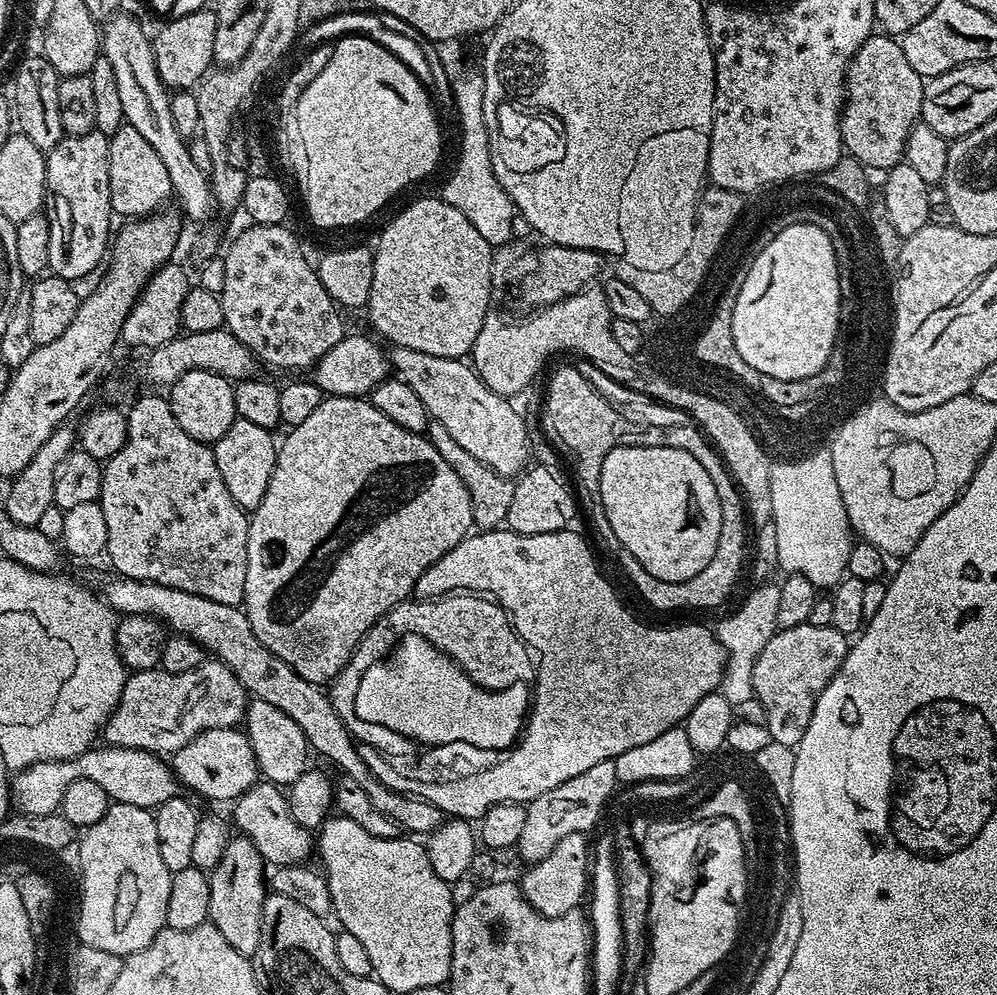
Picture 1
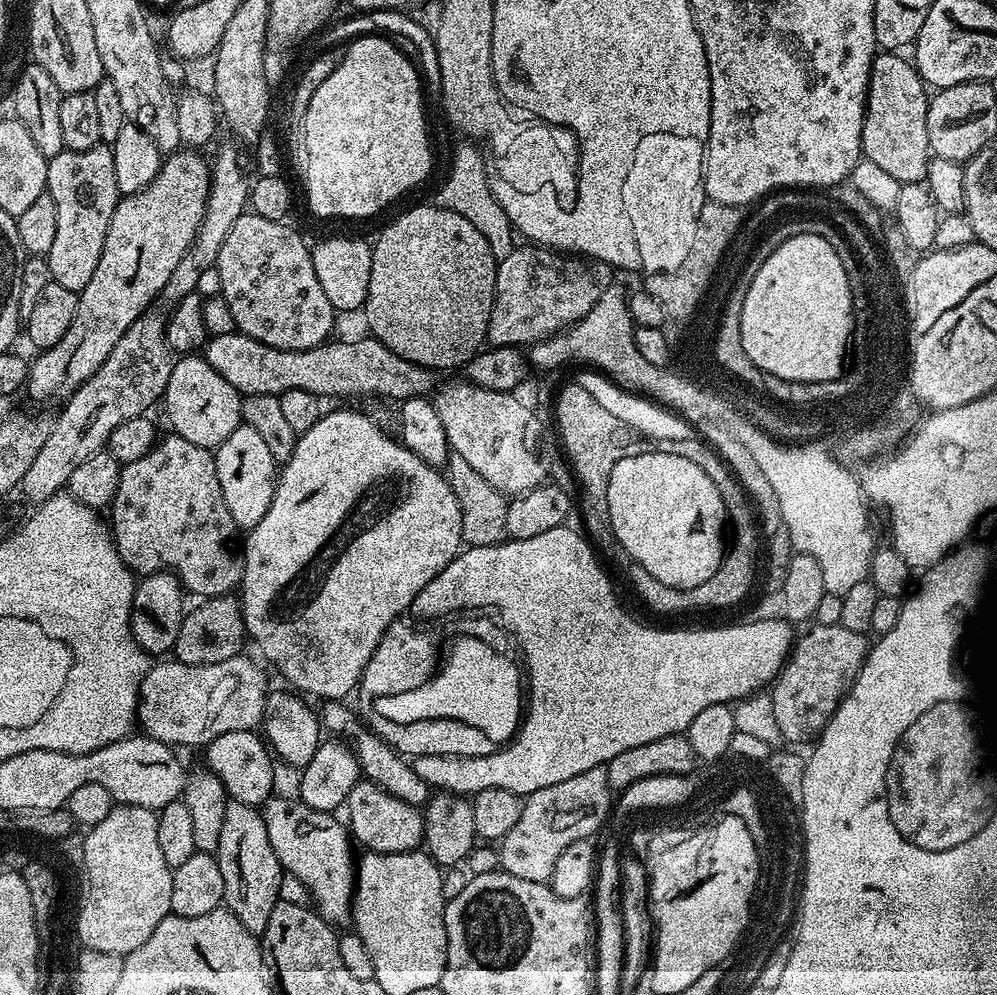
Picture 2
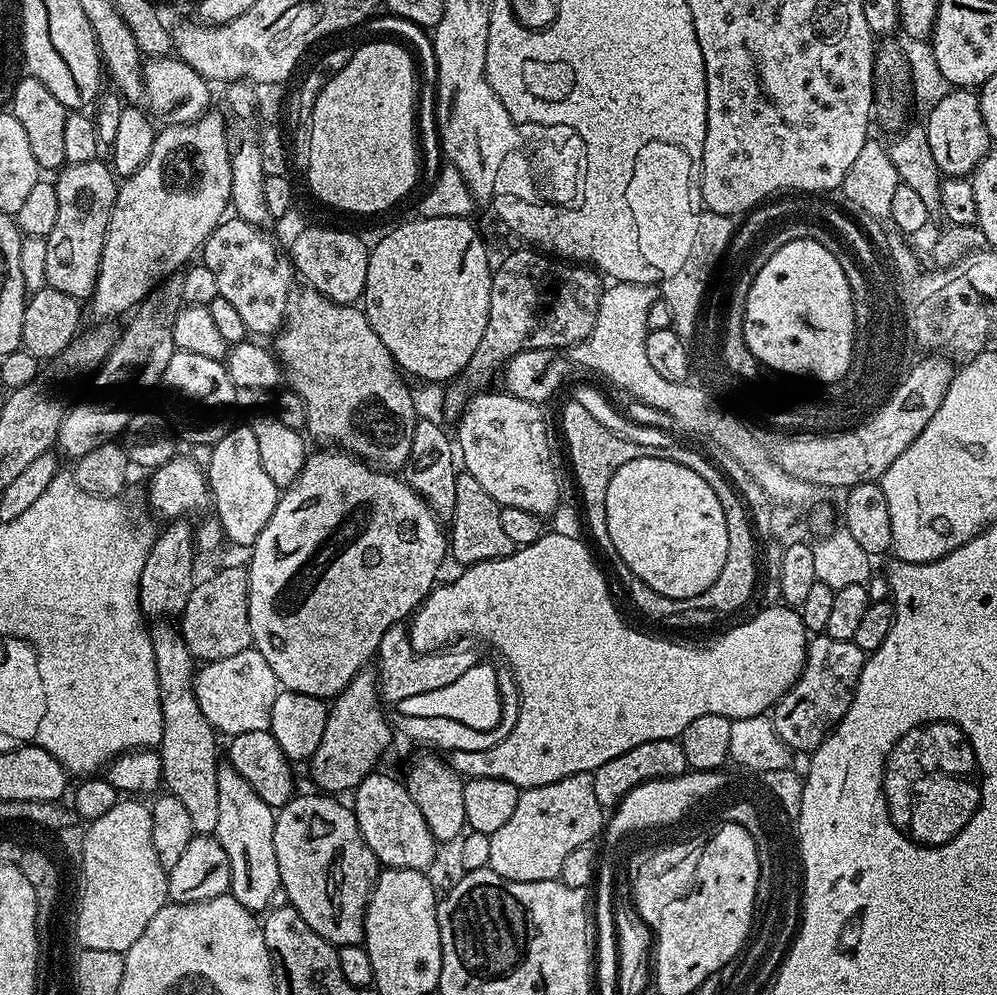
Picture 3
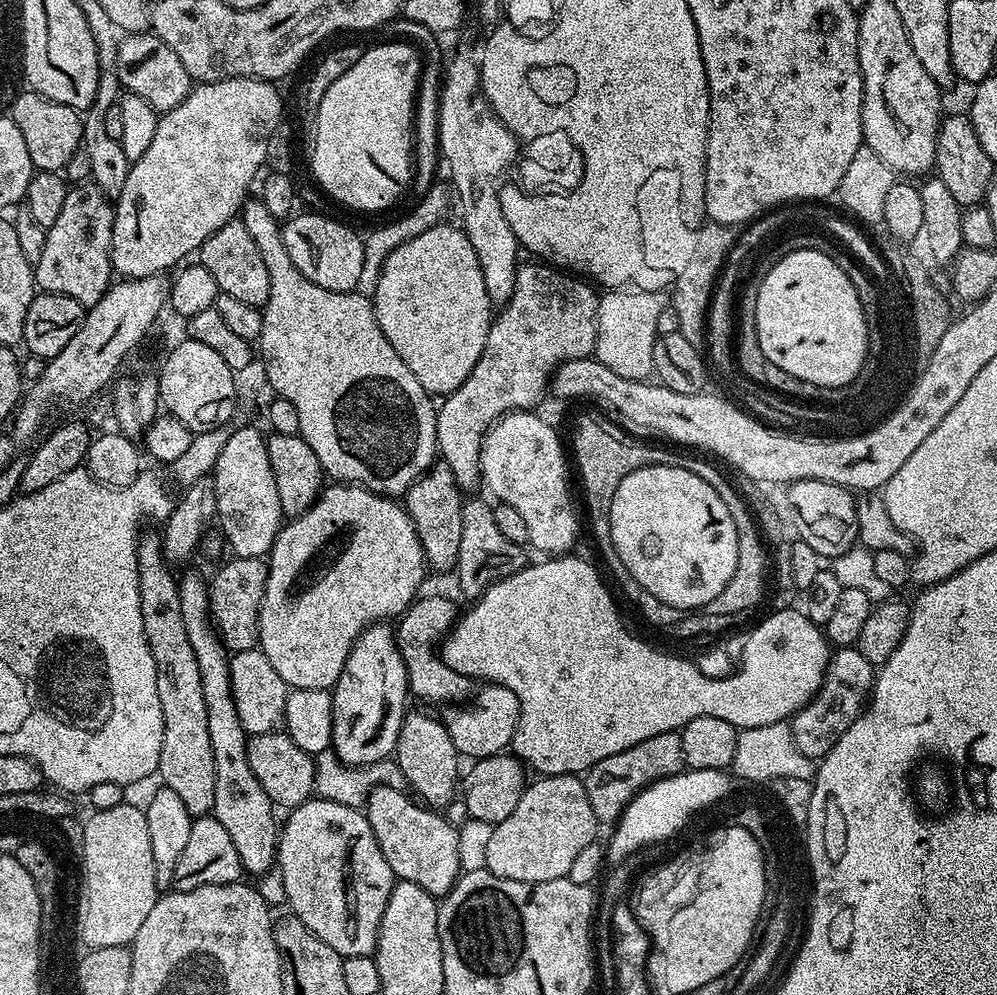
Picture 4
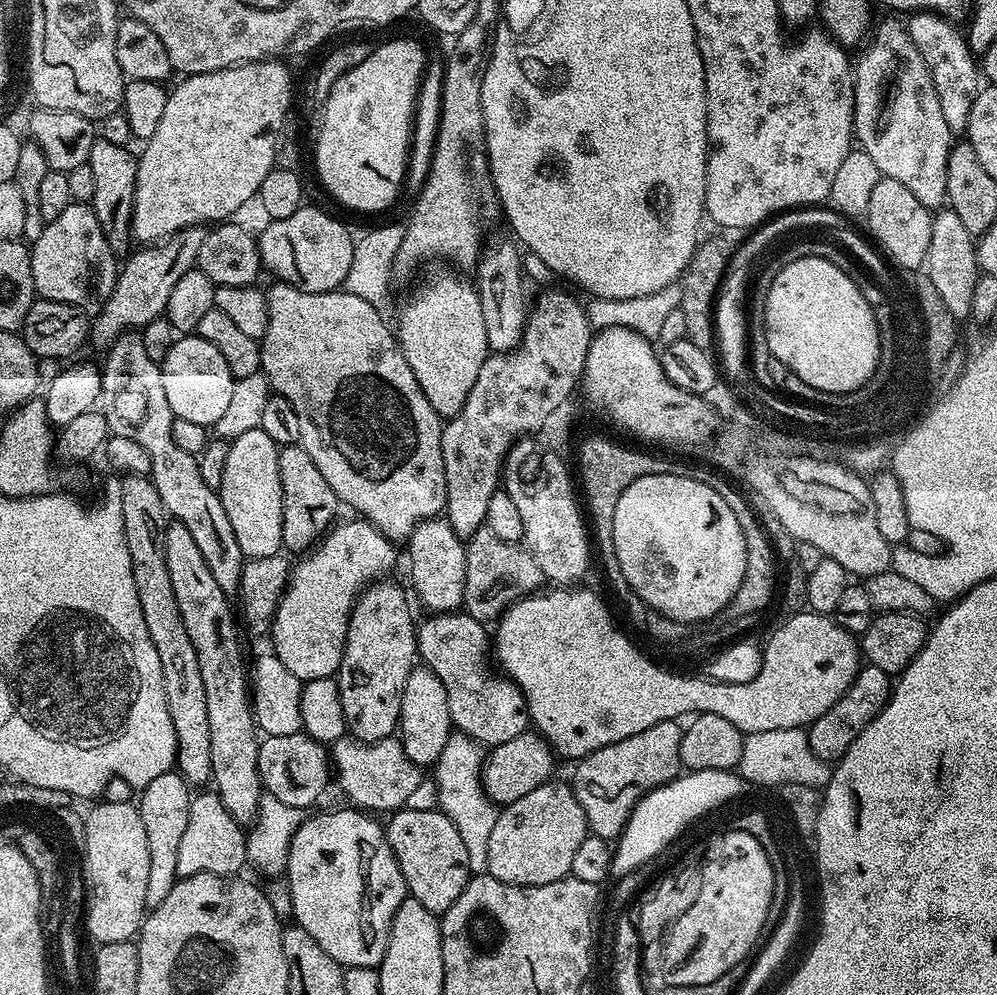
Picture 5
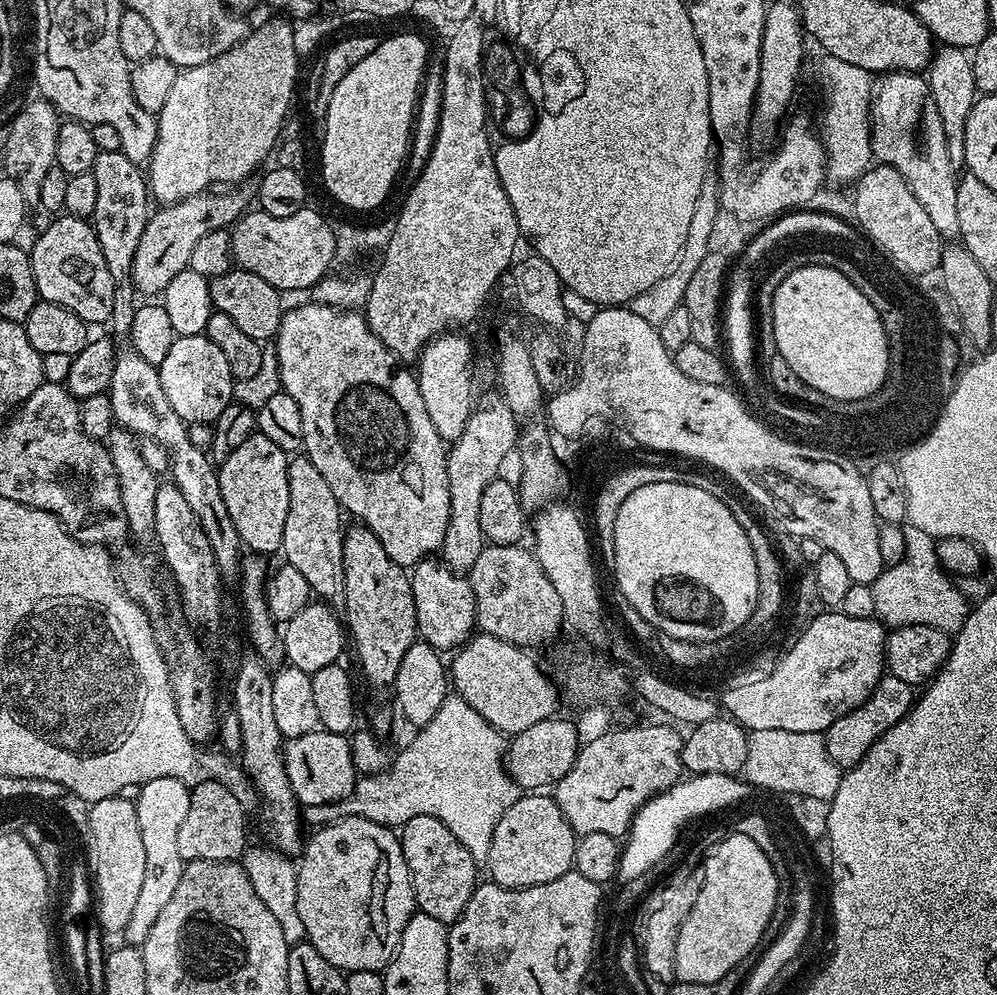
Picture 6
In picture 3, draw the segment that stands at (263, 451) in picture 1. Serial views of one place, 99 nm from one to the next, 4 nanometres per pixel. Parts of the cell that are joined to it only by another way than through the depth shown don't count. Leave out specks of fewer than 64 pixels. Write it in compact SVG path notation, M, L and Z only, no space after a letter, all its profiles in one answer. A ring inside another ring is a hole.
M251 426L229 428L217 444L211 445L211 450L206 475L214 518L219 521L229 545L250 546L266 530L266 522L270 522L270 514L274 514L274 506L280 501L281 489L274 486L262 466L262 453L258 451Z

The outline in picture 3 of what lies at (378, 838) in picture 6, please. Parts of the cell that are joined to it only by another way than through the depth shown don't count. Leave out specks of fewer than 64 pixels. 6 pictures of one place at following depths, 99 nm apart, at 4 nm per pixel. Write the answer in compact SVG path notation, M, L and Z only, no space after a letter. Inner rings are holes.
M315 794L316 796L293 795L292 799L276 812L276 825L274 826L274 854L278 858L278 874L280 875L280 887L288 895L288 903L302 918L306 918L306 926L314 930L322 938L326 938L333 946L343 946L345 944L358 944L364 938L364 912L368 909L368 897L372 895L372 888L376 884L376 878L382 871L382 865L376 859L374 850L366 846L362 834L358 830L355 811L344 804L339 804L339 799L333 798L328 794Z

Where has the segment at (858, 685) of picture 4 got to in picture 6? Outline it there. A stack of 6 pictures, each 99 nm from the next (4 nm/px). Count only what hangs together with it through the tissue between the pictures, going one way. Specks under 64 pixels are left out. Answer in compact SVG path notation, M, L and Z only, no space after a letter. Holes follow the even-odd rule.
M881 675L880 681L876 683L876 689L868 695L866 702L862 702L842 718L838 718L838 722L834 722L829 726L827 732L823 733L826 754L830 754L832 761L841 770L847 770L860 764L864 755L874 746L874 742L878 738L882 738L882 734L886 734L886 730L890 730L907 716L913 703L914 688L912 686L892 675Z

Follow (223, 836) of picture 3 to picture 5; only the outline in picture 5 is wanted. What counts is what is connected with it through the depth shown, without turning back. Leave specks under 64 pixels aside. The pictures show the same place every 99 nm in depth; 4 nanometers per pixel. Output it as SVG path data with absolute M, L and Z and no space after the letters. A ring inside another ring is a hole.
M177 522L169 523L164 530L164 545L166 567L170 570L170 583L174 585L174 598L178 598L178 610L182 610L186 634L190 634L190 642L194 642L194 650L198 654L198 674L202 674L202 686L206 690L206 715L210 721L211 783L216 795L222 798L226 810L230 810L230 814L240 825L248 826L255 821L256 811L260 809L262 785L258 770L258 750L261 737L252 717L250 680L246 673L246 660L244 664L244 652L240 649L240 636L236 633L238 620L234 615L233 605L232 608L228 605L231 604L230 597L222 592L210 574L210 569L186 526Z

